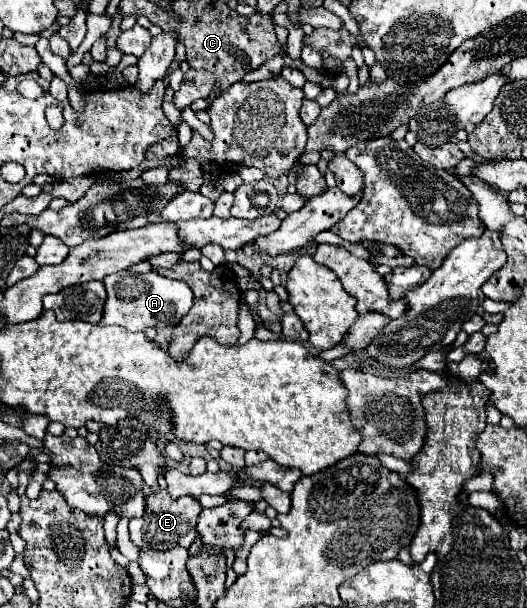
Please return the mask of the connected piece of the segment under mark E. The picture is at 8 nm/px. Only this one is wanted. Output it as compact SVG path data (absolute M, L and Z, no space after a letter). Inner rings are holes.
M167 489L147 495L145 515L129 521L129 537L137 547L151 547L157 551L167 551L171 547L189 547L195 539L195 525L201 513L201 505L195 497L171 499Z

